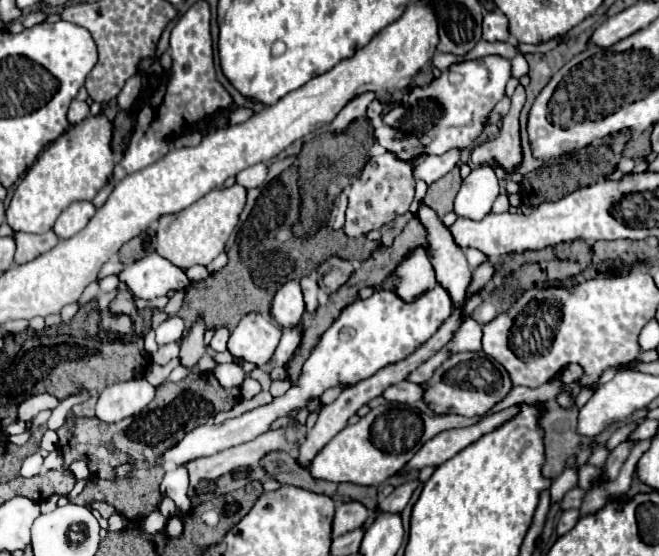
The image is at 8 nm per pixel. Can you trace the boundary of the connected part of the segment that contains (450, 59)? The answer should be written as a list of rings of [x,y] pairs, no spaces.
[[[435,54],[435,56],[433,56],[433,64],[435,64],[441,72],[447,70],[449,64],[455,64],[455,62],[459,62],[459,60],[463,60],[463,56],[455,56],[455,54]]]

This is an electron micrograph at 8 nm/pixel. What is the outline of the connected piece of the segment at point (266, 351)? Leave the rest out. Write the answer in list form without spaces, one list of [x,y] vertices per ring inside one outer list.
[[[257,312],[247,314],[233,330],[227,346],[237,358],[243,358],[255,366],[269,364],[275,348],[281,340],[281,328]]]

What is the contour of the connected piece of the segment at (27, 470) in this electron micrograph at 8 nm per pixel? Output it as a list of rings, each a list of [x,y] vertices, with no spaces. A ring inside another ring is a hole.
[[[37,452],[37,454],[31,454],[31,456],[23,462],[19,476],[25,476],[25,478],[37,476],[37,474],[41,474],[41,466],[43,466],[43,456],[41,456],[39,452]]]

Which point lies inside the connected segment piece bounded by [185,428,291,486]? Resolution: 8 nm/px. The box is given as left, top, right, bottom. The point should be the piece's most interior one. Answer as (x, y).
(246, 455)

